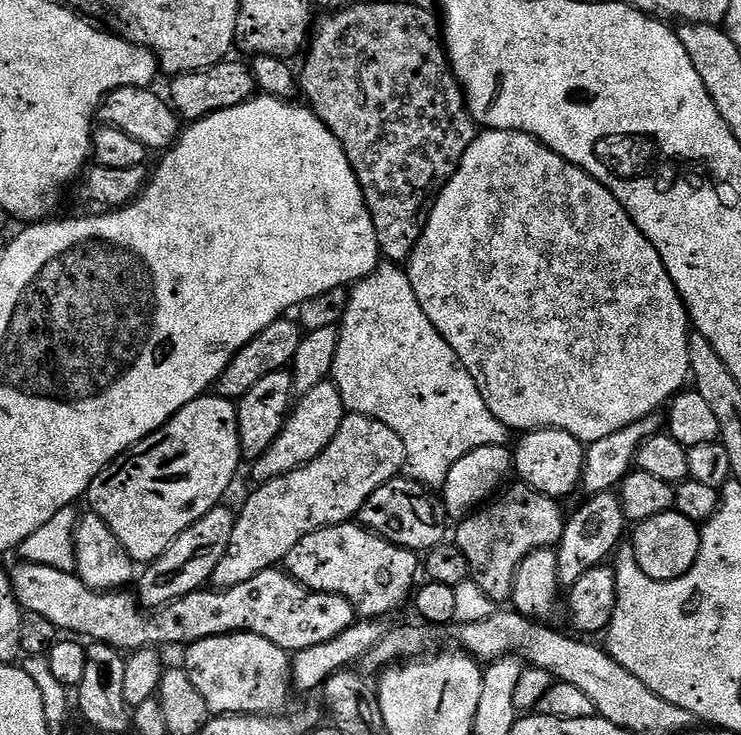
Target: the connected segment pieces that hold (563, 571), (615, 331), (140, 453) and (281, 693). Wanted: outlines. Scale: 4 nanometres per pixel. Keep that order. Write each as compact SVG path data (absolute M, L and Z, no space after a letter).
M615 491L600 492L597 496L588 496L585 504L577 510L576 513L569 515L564 522L564 533L560 539L560 543L556 545L556 557L558 558L558 578L560 579L561 589L567 590L574 586L574 582L578 582L578 578L582 578L582 574L586 574L586 570L594 570L601 567L605 563L604 560L613 555L621 547L620 539L624 536L624 527L626 521L624 511L620 505L620 497Z
M484 130L477 135L466 154L462 154L458 170L438 194L426 222L426 230L422 230L422 238L418 238L406 261L406 271L410 286L414 286L418 306L422 306L426 318L434 322L434 330L446 338L450 350L458 354L462 366L466 366L474 378L486 406L490 406L490 414L494 414L494 418L498 418L498 422L502 422L509 430L516 431L517 428L517 433L523 434L538 428L557 428L566 434L574 434L574 438L587 446L598 442L598 438L607 438L609 434L653 415L658 410L656 408L667 405L687 385L684 383L689 383L688 307L670 274L666 274L666 266L662 266L658 250L654 250L646 234L634 226L630 214L626 214L618 198L614 198L606 186L525 132Z
M205 394L182 406L158 431L151 432L123 456L110 461L88 487L86 500L92 503L89 504L91 511L114 530L114 538L122 542L126 554L130 554L137 565L147 566L157 560L182 530L223 501L220 499L227 494L240 464L236 404L215 394Z
M253 632L202 638L187 645L183 652L184 673L194 682L198 694L202 694L213 717L280 714L294 696L289 653Z

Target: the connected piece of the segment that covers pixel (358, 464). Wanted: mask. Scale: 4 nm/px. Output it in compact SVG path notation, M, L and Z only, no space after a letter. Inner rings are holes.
M345 415L342 426L338 426L338 434L334 434L334 440L309 464L253 487L248 501L236 512L236 525L230 538L228 555L222 558L222 562L218 562L218 570L214 570L210 581L211 587L223 590L242 582L250 582L254 574L262 574L266 569L287 561L290 550L294 550L294 546L298 546L298 542L302 542L306 534L335 524L347 524L359 517L366 498L370 498L370 494L374 494L378 486L397 479L403 468L402 438L398 438L398 434L394 434L394 430L386 426L386 422L378 422L369 416Z

